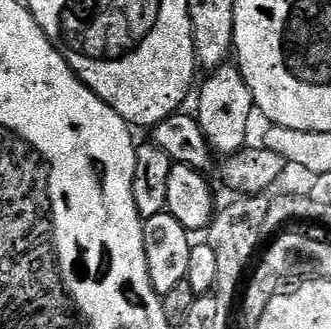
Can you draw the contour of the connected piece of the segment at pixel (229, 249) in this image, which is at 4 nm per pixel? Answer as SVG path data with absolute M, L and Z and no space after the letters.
M247 195L235 198L235 203L230 203L226 208L215 214L213 223L208 228L208 242L216 252L218 263L216 277L218 285L216 294L224 301L225 308L233 308L234 294L238 291L238 282L250 263L250 258L258 251L258 246L264 242L262 230L264 221L268 218L268 205L270 199L266 195Z

